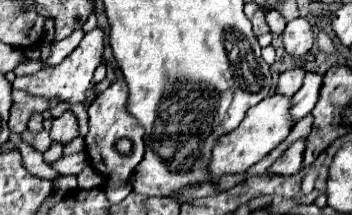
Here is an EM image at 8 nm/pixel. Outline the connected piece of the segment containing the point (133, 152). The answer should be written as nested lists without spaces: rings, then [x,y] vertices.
[[[118,78],[110,88],[94,98],[88,108],[90,132],[86,136],[86,154],[92,164],[106,180],[130,180],[134,168],[144,158],[144,130],[136,122],[136,118],[126,110],[128,102],[128,84],[124,78]]]

